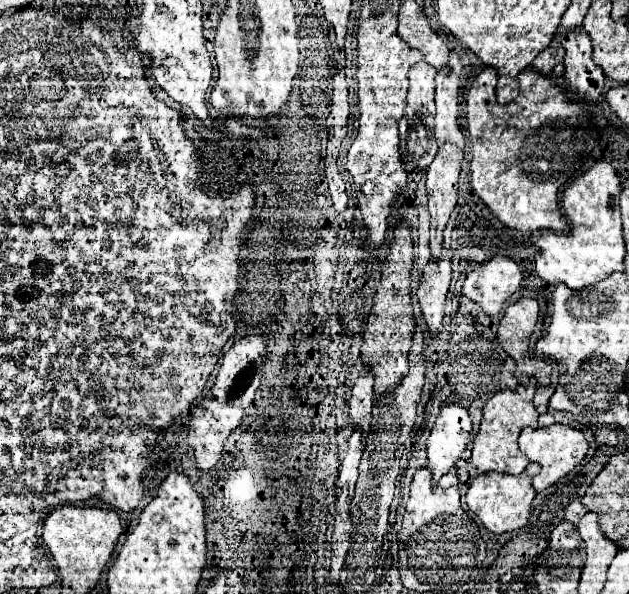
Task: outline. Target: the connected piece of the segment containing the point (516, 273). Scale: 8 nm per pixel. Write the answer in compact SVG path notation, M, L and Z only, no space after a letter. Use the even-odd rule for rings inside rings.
M494 256L480 264L464 280L464 296L476 302L488 316L496 316L504 302L520 288L522 272L508 256Z

